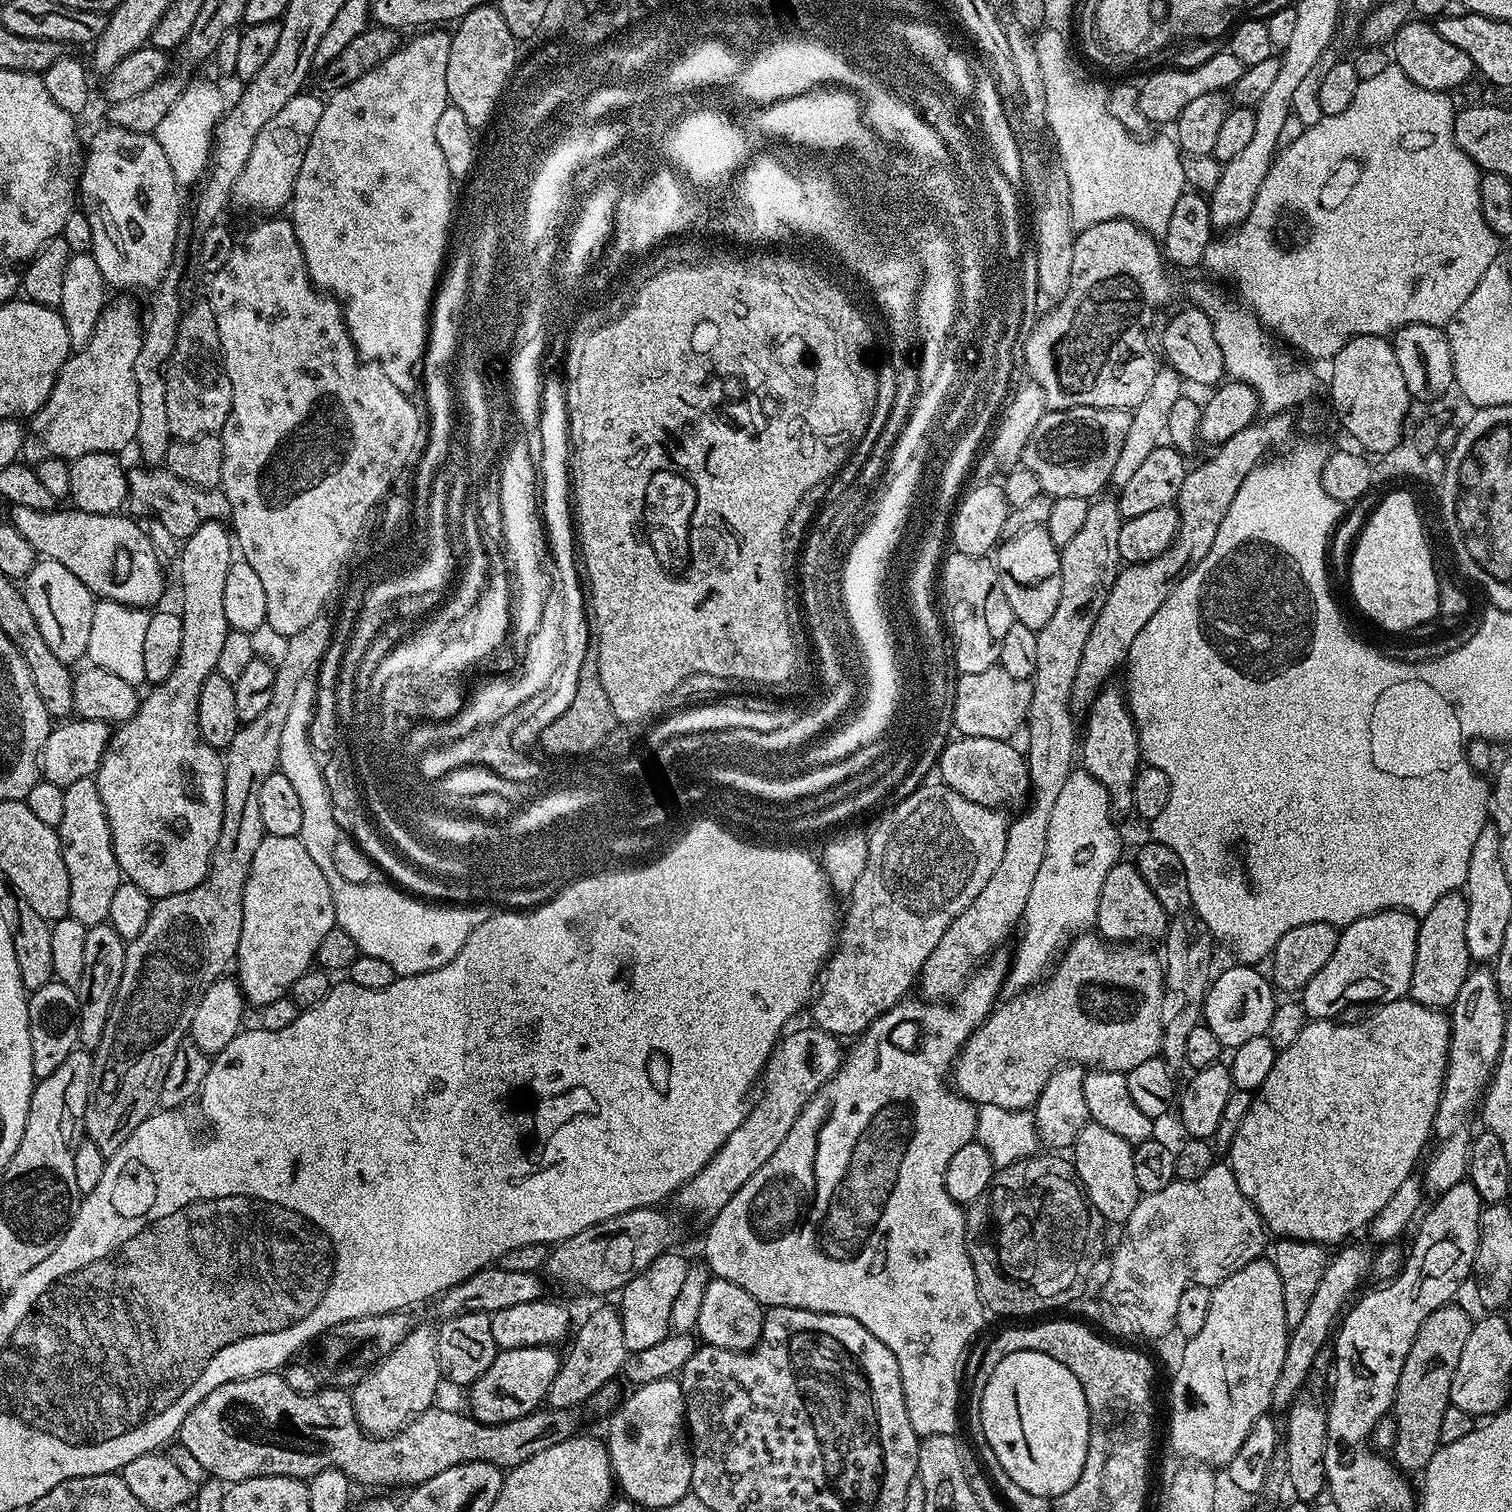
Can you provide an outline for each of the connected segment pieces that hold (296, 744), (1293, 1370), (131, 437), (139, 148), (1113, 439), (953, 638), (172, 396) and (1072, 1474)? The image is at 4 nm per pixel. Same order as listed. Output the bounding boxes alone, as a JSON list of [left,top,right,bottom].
[[278,678,489,977],[1273,1244,1374,1409],[22,295,144,465],[78,126,181,290],[1020,406,1131,498],[938,551,1014,674],[164,298,232,441],[980,1350,1090,1498]]

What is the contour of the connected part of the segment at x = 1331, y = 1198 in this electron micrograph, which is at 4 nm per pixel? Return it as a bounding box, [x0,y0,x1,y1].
[1226,998,1449,1246]

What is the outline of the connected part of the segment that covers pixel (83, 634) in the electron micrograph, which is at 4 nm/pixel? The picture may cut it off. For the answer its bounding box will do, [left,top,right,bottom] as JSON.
[22,558,96,665]

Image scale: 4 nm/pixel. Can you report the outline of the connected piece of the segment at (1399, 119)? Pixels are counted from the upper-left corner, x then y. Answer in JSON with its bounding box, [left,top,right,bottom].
[1203,62,1502,361]

